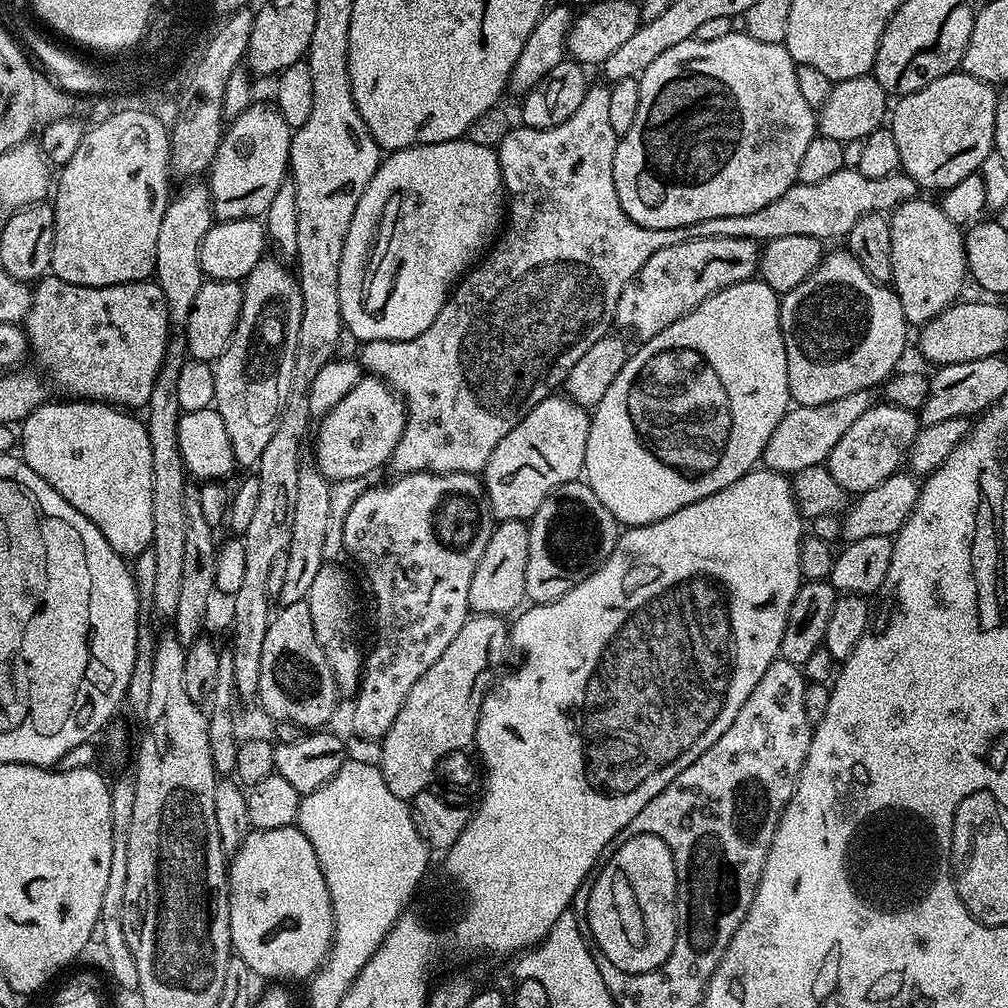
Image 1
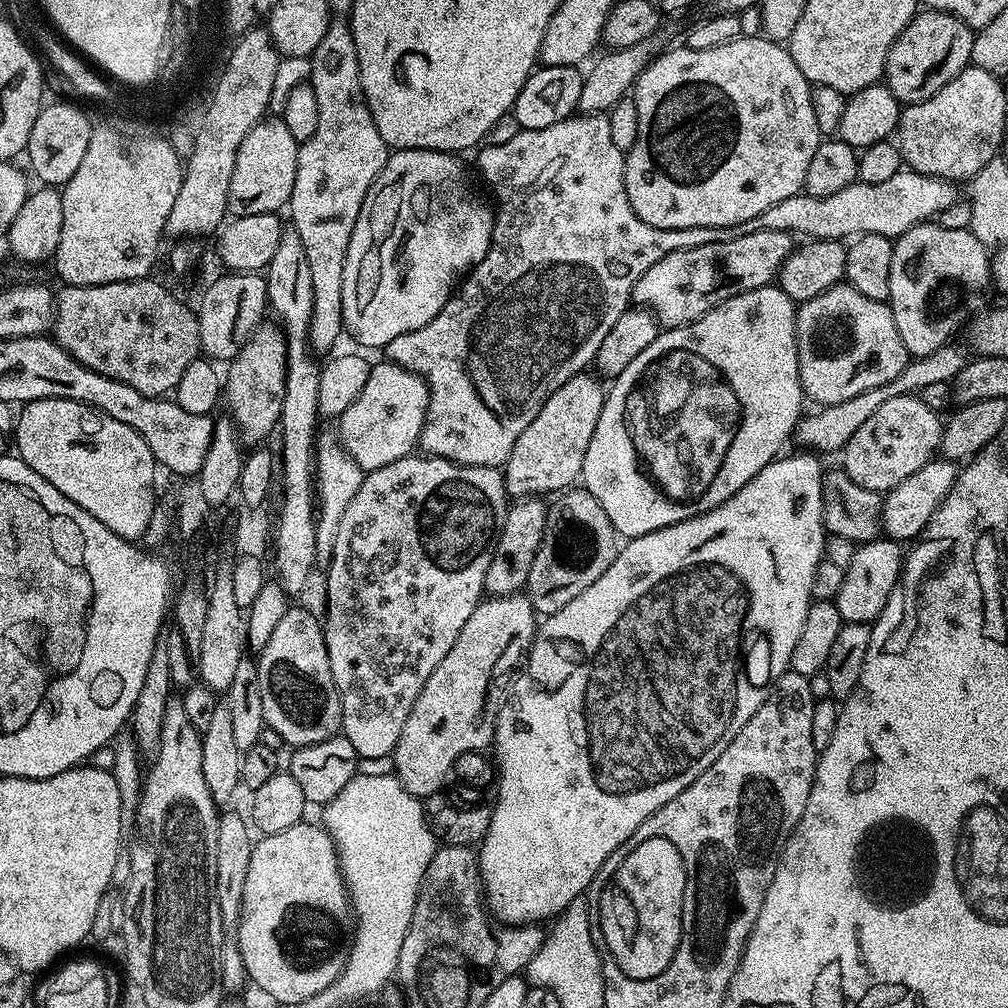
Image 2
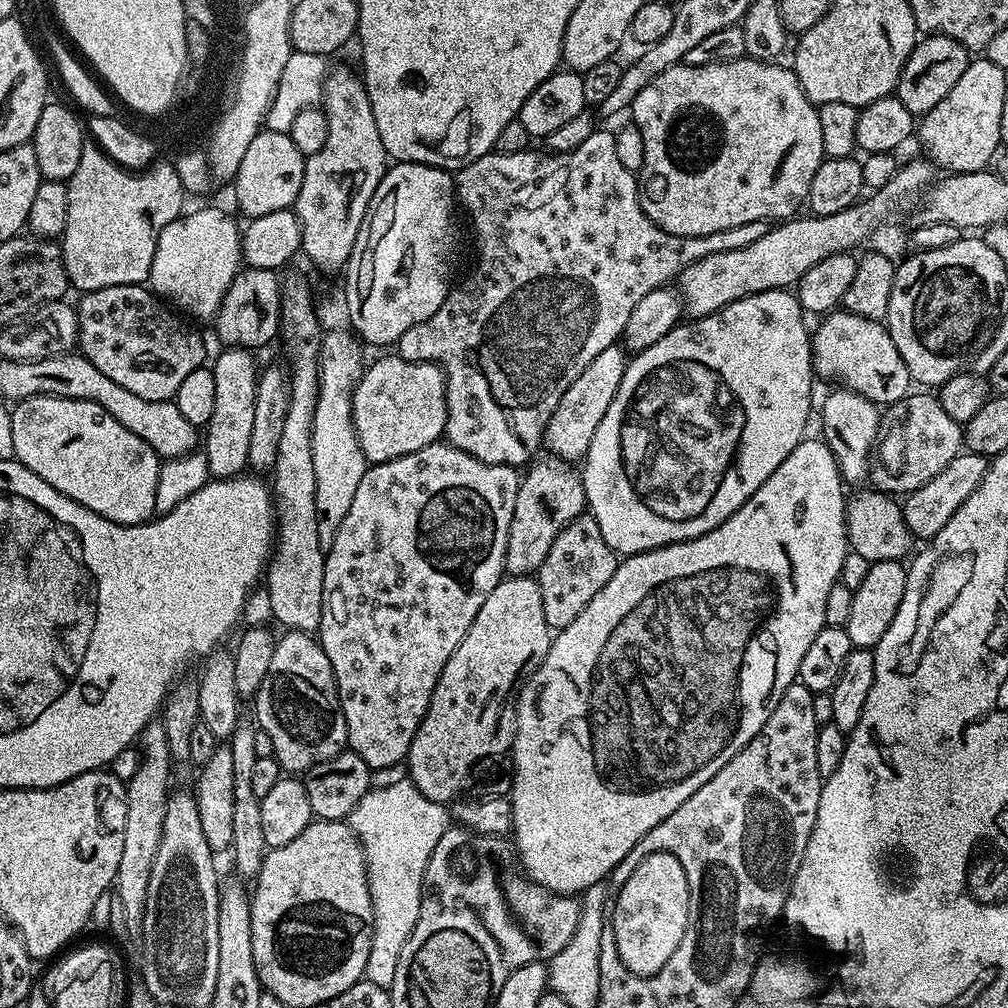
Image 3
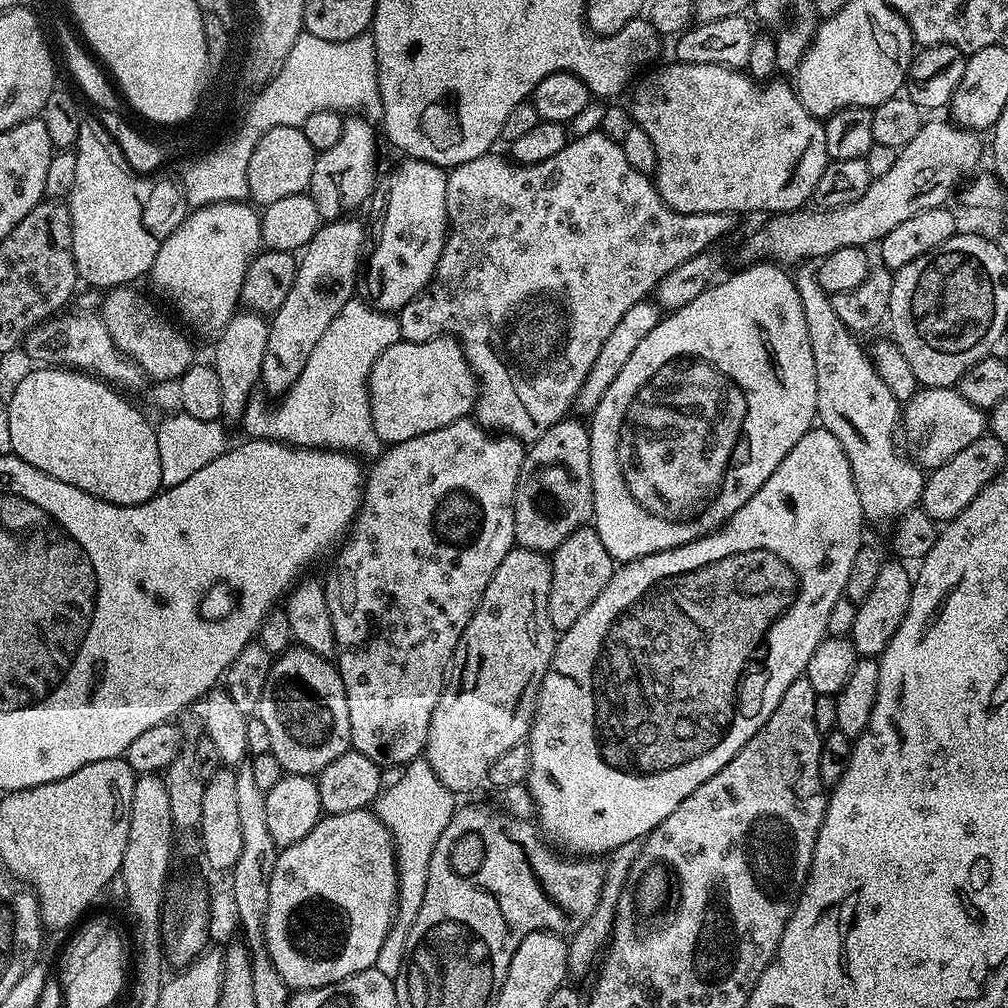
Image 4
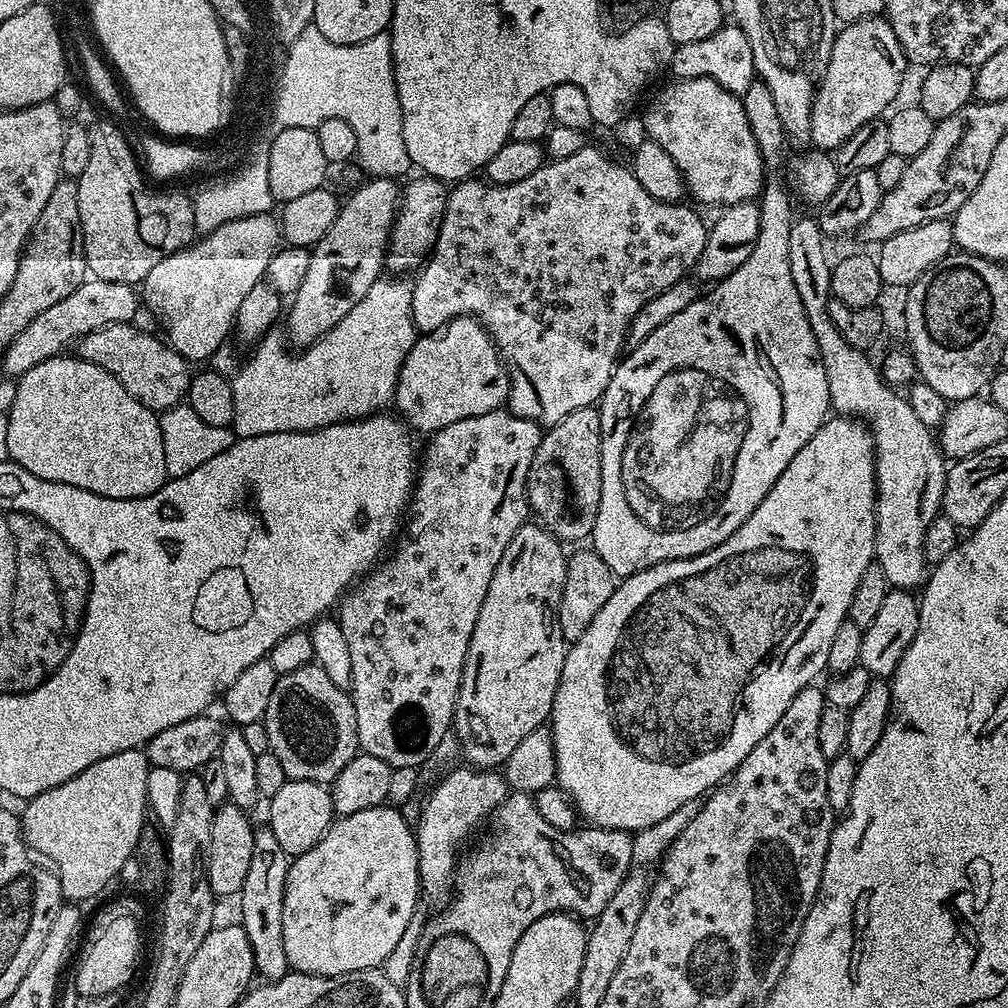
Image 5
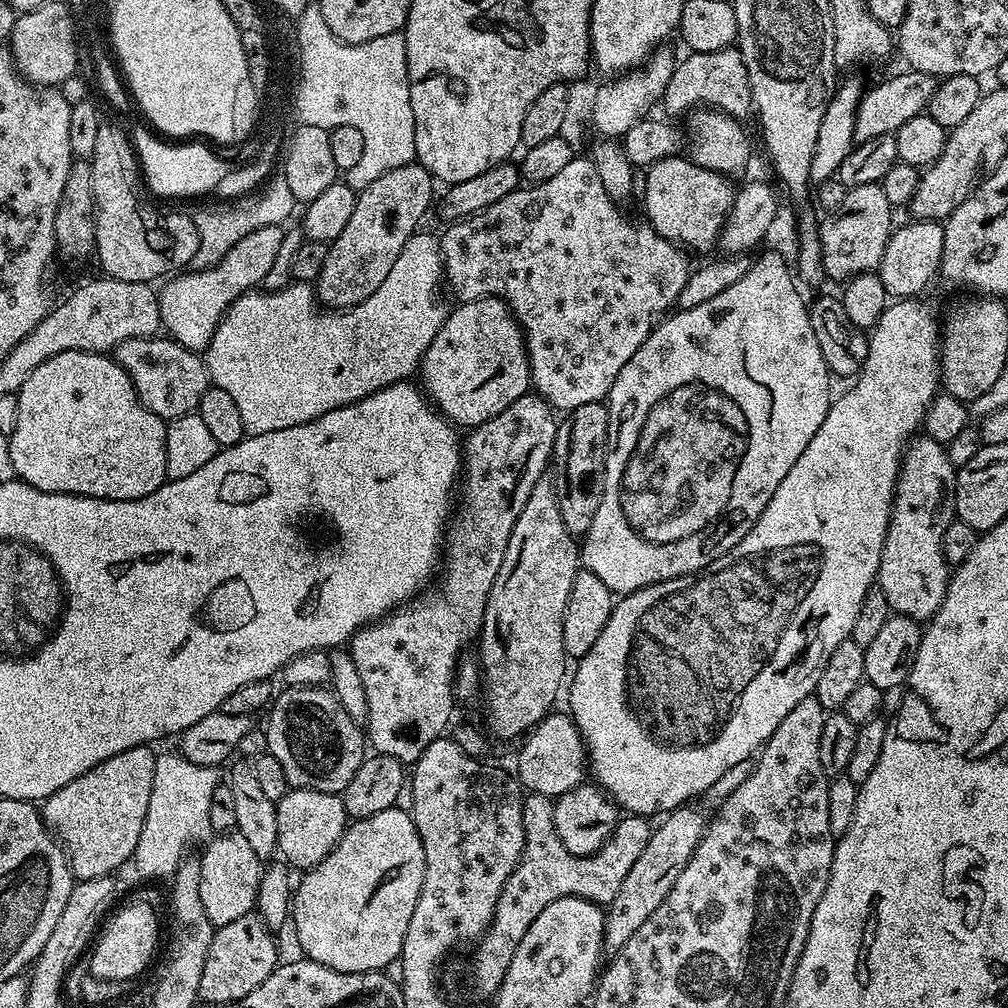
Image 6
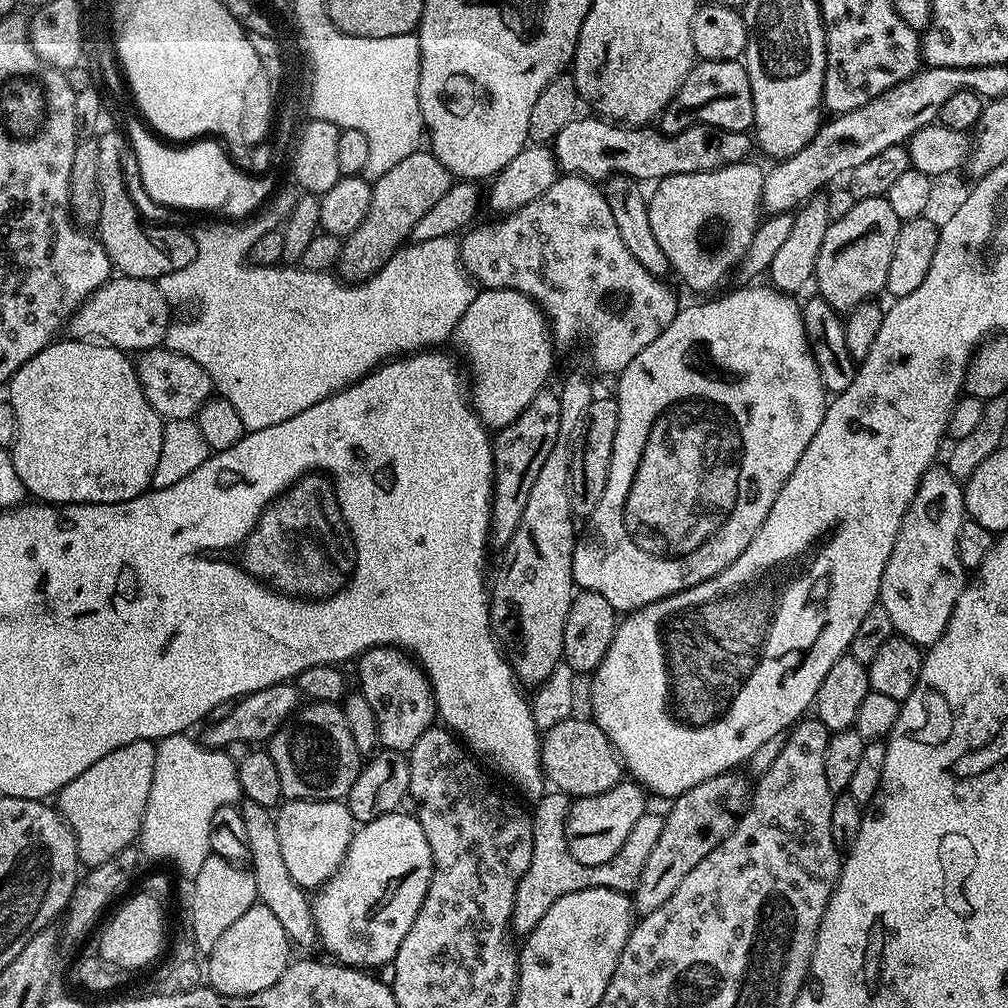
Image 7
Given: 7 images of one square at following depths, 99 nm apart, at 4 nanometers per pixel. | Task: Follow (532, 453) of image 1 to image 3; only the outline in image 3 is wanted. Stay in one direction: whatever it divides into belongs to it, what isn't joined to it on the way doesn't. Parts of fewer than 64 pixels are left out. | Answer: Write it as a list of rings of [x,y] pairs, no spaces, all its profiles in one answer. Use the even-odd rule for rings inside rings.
[[[619,343],[606,346],[606,350],[602,350],[602,354],[598,354],[598,358],[594,358],[578,378],[574,378],[566,394],[562,394],[562,402],[558,402],[554,414],[550,414],[543,438],[543,443],[547,447],[549,444],[552,447],[549,449],[561,460],[583,461],[594,438],[594,430],[598,430],[598,422],[602,422],[614,394],[618,394],[618,386],[622,386],[622,374],[628,368],[629,359],[629,353]]]

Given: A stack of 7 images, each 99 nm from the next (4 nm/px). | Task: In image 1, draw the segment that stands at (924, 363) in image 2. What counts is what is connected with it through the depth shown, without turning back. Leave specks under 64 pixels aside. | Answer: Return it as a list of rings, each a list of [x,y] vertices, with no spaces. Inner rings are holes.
[[[863,388],[854,394],[846,394],[846,398],[838,398],[834,402],[826,402],[822,406],[801,404],[789,407],[788,412],[782,418],[782,422],[778,422],[778,426],[774,426],[774,434],[770,434],[770,442],[766,442],[762,457],[763,467],[767,468],[769,472],[795,474],[806,470],[806,466],[824,464],[830,450],[834,450],[834,446],[838,446],[842,434],[846,434],[846,430],[850,430],[850,426],[854,426],[856,419],[862,418],[862,414],[866,414],[866,410],[872,408],[874,403],[872,395],[874,395],[873,389]]]

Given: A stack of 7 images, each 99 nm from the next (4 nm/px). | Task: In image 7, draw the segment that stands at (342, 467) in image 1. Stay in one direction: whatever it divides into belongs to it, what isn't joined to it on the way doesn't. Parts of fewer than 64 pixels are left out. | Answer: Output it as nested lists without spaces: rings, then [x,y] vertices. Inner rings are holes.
[[[484,288],[477,291],[466,314],[458,322],[454,333],[454,344],[468,355],[470,372],[470,395],[472,407],[476,409],[485,428],[499,430],[510,426],[534,402],[539,392],[545,391],[548,375],[552,372],[552,329],[544,319],[544,312],[526,294],[509,288]]]

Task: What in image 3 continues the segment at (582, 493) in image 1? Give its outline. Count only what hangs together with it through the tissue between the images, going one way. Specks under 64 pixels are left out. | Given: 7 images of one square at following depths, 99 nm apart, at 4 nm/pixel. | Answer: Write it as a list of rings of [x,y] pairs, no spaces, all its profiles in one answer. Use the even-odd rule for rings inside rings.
[[[581,514],[571,520],[554,538],[550,554],[538,569],[538,579],[542,590],[542,610],[546,610],[549,629],[559,630],[570,626],[578,614],[610,582],[618,563],[618,553],[609,546],[602,536],[600,523],[591,514]]]

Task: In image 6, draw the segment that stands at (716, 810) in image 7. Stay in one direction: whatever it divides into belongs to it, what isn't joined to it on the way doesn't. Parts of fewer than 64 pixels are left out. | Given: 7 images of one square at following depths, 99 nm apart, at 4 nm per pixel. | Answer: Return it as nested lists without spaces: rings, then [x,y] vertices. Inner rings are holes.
[[[681,806],[672,809],[661,819],[664,821],[660,825],[652,828],[652,836],[646,842],[646,850],[638,854],[638,862],[630,866],[630,874],[626,874],[617,896],[607,905],[604,948],[610,950],[609,953],[620,952],[622,946],[630,942],[630,937],[637,932],[638,926],[642,926],[642,922],[646,922],[646,918],[650,918],[650,914],[654,914],[654,910],[662,906],[666,894],[670,894],[674,882],[678,882],[678,874],[686,870],[686,862],[690,862],[698,842],[704,837],[706,827],[706,816],[705,820],[703,816],[705,813],[699,807],[692,807]]]

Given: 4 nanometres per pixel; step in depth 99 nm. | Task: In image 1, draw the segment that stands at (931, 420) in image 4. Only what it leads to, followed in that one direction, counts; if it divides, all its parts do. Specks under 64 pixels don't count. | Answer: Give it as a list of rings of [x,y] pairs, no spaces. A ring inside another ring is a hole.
[[[887,402],[873,403],[872,408],[866,410],[862,418],[856,419],[854,426],[850,426],[846,434],[842,434],[838,446],[830,450],[826,461],[830,478],[834,478],[834,482],[838,482],[838,486],[842,486],[849,494],[874,490],[874,486],[886,482],[886,478],[901,471],[921,427],[913,409],[899,408]]]

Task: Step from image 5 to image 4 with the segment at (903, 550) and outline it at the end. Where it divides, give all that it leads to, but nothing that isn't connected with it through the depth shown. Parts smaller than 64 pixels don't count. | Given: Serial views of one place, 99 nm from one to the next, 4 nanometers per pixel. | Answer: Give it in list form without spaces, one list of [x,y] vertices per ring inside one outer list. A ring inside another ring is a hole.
[[[804,262],[795,269],[794,279],[798,298],[802,298],[802,310],[806,314],[810,344],[816,363],[816,377],[818,378],[818,406],[816,415],[819,427],[824,428],[842,446],[846,458],[850,462],[850,470],[854,474],[854,482],[858,490],[858,498],[862,502],[864,519],[869,525],[884,528],[895,525],[900,517],[913,511],[919,505],[924,493],[925,469],[921,468],[915,460],[909,458],[903,451],[896,449],[898,444],[898,429],[902,424],[902,404],[894,398],[890,386],[882,382],[876,372],[876,366],[871,355],[864,353],[857,337],[846,327],[844,319],[840,317],[833,297],[818,282],[817,265]]]

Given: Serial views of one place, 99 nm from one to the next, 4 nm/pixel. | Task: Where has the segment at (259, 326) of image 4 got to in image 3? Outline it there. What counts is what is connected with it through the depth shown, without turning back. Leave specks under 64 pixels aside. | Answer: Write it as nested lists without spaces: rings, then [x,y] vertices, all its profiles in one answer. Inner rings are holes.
[[[228,346],[222,351],[211,367],[214,374],[214,414],[210,414],[210,422],[206,425],[205,432],[208,433],[202,436],[202,450],[208,459],[208,470],[216,478],[235,476],[249,465],[258,379],[256,360],[247,347]]]

